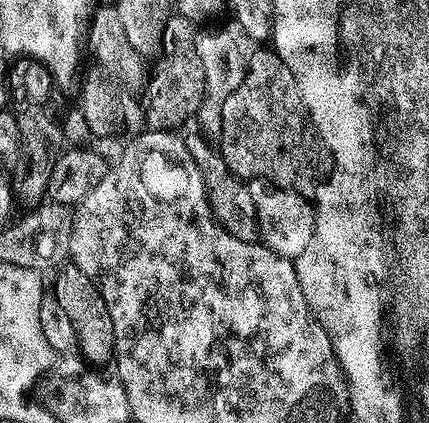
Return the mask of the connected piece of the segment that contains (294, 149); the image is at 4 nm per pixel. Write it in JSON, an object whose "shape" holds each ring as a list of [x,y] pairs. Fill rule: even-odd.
{"shape":[[[257,48],[251,56],[245,79],[223,105],[218,145],[222,160],[234,177],[262,178],[283,190],[298,192],[303,198],[315,199],[318,135],[312,128],[290,68],[282,64],[275,50]]]}

